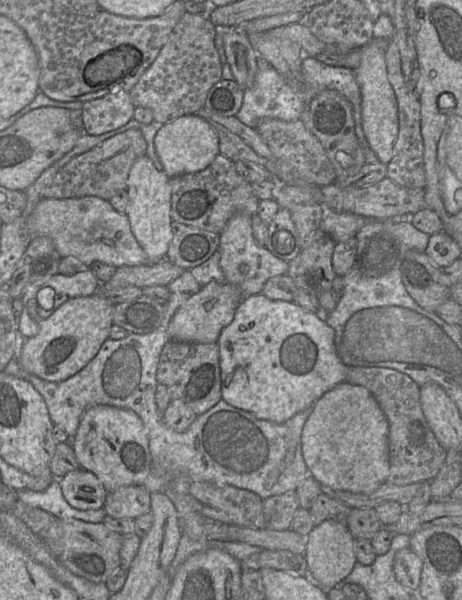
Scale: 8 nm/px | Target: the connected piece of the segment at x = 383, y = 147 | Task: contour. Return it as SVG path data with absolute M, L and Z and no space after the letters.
M372 39L360 48L361 60L354 69L361 92L361 122L366 140L378 161L388 164L392 158L394 143L398 135L397 102L387 77L385 51L389 39Z

